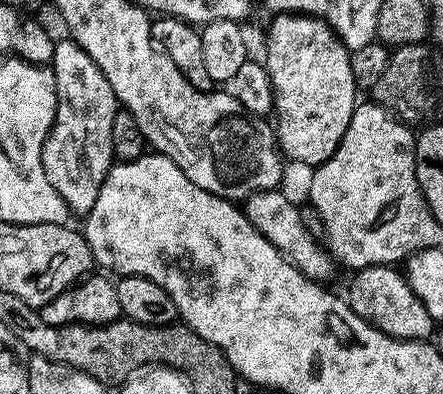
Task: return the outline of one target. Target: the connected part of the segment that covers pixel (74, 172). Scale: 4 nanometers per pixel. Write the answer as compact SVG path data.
M72 39L58 40L54 47L54 57L51 62L51 72L55 77L57 88L57 110L54 123L50 129L42 149L43 171L59 191L59 195L67 203L70 214L84 215L95 207L95 199L99 199L99 187L103 187L103 179L107 179L110 167L115 163L111 147L111 123L115 123L115 115L119 111L119 102L115 91L111 91L111 83L107 83L107 75L99 71L95 59L83 51Z

